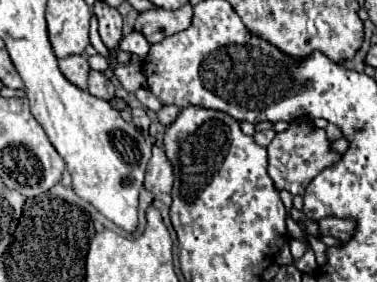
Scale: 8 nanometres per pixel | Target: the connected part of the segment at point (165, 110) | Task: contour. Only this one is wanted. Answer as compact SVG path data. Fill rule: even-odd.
M163 105L159 109L159 113L157 113L157 117L159 117L159 121L163 125L171 125L171 121L175 121L177 115L179 115L179 107L177 105Z

